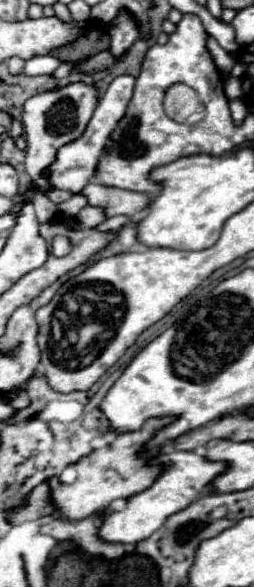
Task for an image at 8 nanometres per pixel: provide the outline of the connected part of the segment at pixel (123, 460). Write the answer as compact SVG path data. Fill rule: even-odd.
M169 418L149 420L149 422L145 422L145 426L141 430L119 434L111 446L93 450L89 456L81 458L75 464L79 478L73 484L65 484L65 482L61 482L59 476L51 476L47 480L47 484L49 484L49 500L51 500L51 506L55 508L55 512L59 512L67 520L83 520L91 514L107 512L111 502L117 498L127 500L129 496L135 496L137 492L143 492L145 488L149 488L149 484L153 484L153 472L145 472L145 460L149 456L153 456L153 452L143 456L143 454L139 454L139 448L153 436L153 432L157 432L157 428L165 426L167 422L169 422Z

